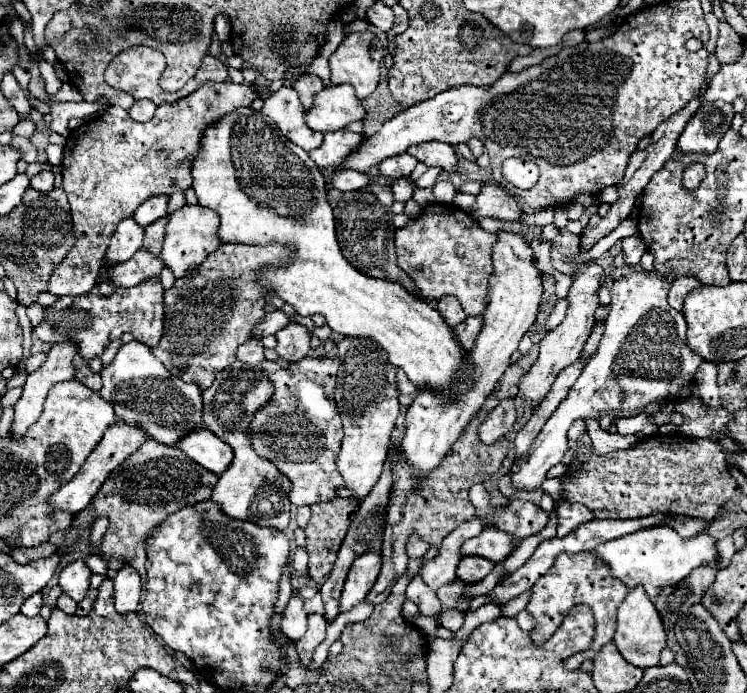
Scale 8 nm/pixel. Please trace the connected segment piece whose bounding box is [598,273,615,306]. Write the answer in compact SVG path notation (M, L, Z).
M611 273L609 276L605 277L605 284L600 287L598 292L599 295L599 303L601 306L608 306L611 303L611 287L614 283L615 279L613 274Z

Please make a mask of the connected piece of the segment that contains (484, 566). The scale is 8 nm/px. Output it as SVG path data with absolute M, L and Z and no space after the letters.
M464 556L458 562L456 576L458 576L458 580L462 580L466 584L472 584L472 582L480 582L482 578L486 578L492 572L492 568L494 568L494 564L486 558Z

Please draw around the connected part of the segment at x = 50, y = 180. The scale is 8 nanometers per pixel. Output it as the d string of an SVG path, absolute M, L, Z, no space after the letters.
M44 170L44 172L36 174L36 176L32 176L30 186L40 190L40 192L48 192L48 190L54 188L54 174L50 170Z

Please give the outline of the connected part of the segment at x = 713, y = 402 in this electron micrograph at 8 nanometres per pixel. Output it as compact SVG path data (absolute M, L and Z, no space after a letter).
M704 362L704 364L698 368L696 384L698 384L698 390L700 390L702 400L704 400L710 408L714 408L714 410L722 408L722 400L720 400L720 396L718 396L718 384L716 384L716 364Z

